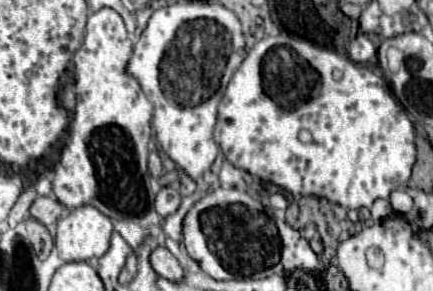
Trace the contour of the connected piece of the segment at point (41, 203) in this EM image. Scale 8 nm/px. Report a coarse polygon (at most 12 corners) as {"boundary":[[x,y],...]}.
{"boundary":[[38,197],[30,217],[52,225],[64,209],[52,197]]}

